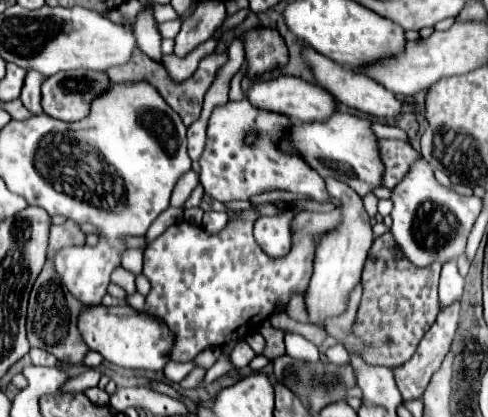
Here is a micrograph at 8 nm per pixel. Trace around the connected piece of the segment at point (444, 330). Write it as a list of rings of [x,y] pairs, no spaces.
[[[459,301],[451,303],[449,307],[445,307],[443,311],[439,311],[437,315],[437,321],[431,325],[431,329],[425,333],[425,337],[421,339],[415,355],[405,361],[403,365],[399,367],[391,367],[393,371],[393,377],[395,377],[395,383],[403,395],[403,401],[411,401],[411,399],[421,399],[421,395],[425,393],[425,387],[429,385],[429,379],[431,375],[441,367],[445,355],[449,353],[449,347],[451,347],[451,341],[455,337],[455,331],[457,331],[457,321],[459,321]]]

